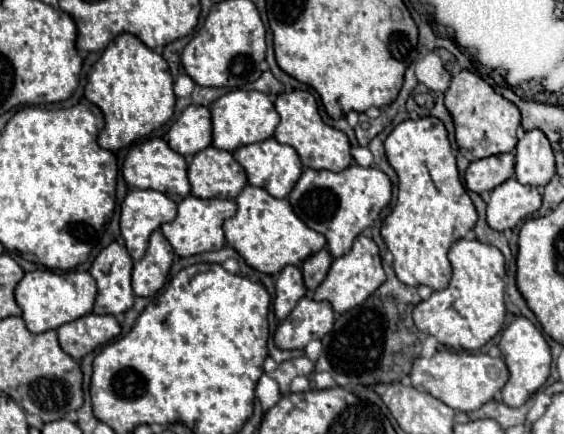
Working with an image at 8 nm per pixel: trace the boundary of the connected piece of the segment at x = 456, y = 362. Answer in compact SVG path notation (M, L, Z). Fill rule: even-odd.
M439 351L429 359L417 357L411 369L411 385L419 391L433 395L455 411L475 411L499 395L503 385L509 379L507 365L501 357L491 357L485 353L455 353Z

